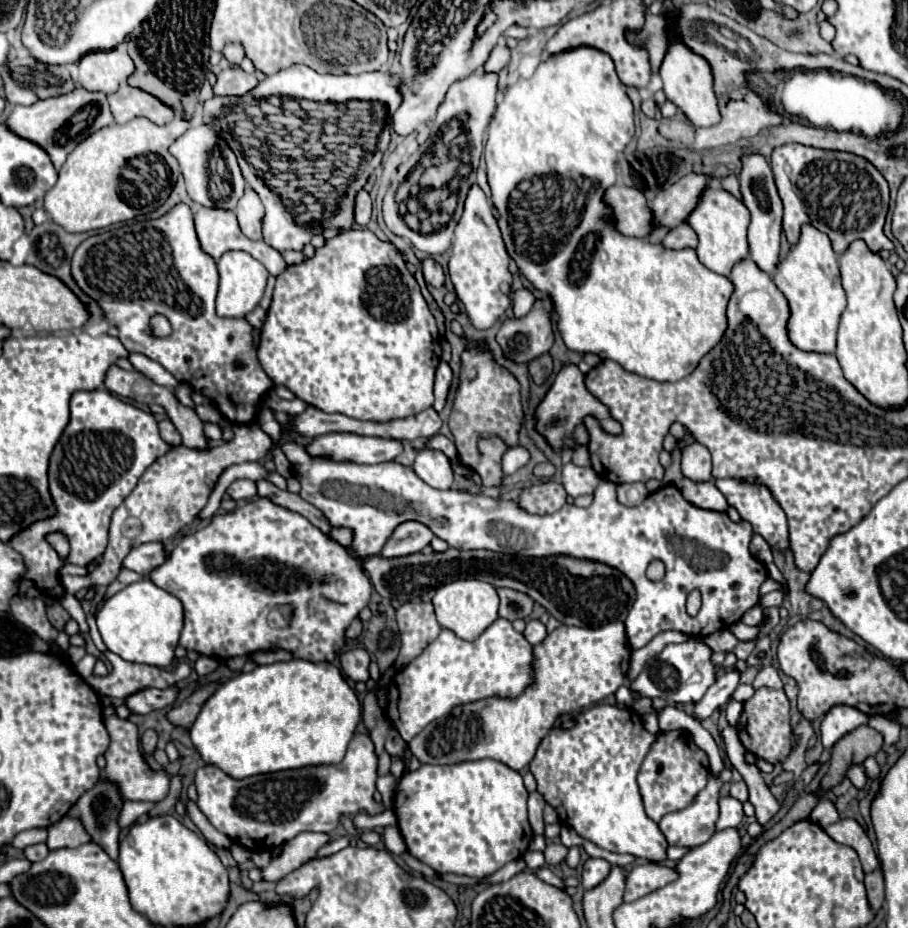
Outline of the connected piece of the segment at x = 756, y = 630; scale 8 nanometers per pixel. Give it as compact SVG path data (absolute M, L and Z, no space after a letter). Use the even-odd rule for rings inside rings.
M741 621L733 623L733 627L729 627L729 631L731 631L739 641L743 641L743 643L747 643L747 641L757 641L761 629L763 629L763 623L755 625L755 627L749 627L749 625L741 623Z

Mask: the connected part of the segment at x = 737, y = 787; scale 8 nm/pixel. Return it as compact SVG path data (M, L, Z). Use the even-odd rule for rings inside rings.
M745 781L731 783L731 789L729 789L729 793L731 793L731 797L739 799L741 803L745 803L745 801L747 801L747 797L749 797L749 791L747 791L747 785L745 785Z

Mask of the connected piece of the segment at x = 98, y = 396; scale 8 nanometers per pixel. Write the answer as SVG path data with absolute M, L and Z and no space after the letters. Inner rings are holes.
M109 391L73 393L71 419L49 459L49 493L57 513L35 521L7 541L23 557L23 579L33 581L45 597L59 601L65 595L65 587L59 579L61 567L67 563L89 565L103 555L111 513L135 489L145 469L171 449L173 447L161 439L151 413L123 403ZM49 533L63 533L67 537L71 547L67 557L61 557L47 541Z

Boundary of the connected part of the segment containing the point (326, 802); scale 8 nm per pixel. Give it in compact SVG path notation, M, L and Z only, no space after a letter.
M359 733L351 739L347 755L337 765L317 765L317 767L301 767L291 771L279 771L279 773L267 773L267 775L253 775L245 779L233 779L225 771L221 771L215 765L199 767L195 773L195 785L197 785L197 805L209 819L209 823L225 833L231 841L251 849L251 851L263 851L271 849L273 845L279 847L285 841L297 837L303 831L319 831L319 833L331 833L339 825L339 817L343 813L359 813L365 811L367 815L379 815L385 811L383 803L377 803L373 799L375 793L375 781L377 781L377 755L373 749L373 741L367 733Z

